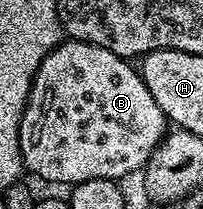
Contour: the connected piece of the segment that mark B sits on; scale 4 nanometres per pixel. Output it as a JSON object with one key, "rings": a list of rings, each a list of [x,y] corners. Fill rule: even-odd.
{"rings":[[[71,39],[59,44],[42,59],[36,70],[36,78],[30,87],[30,93],[26,99],[18,127],[18,145],[22,155],[22,166],[27,173],[31,172],[32,175],[39,176],[40,179],[47,180],[50,184],[73,186],[80,182],[88,182],[92,178],[121,181],[122,176],[128,175],[129,172],[134,172],[137,168],[138,171],[145,169],[148,158],[154,153],[158,143],[166,137],[168,121],[164,110],[160,110],[160,106],[156,106],[156,98],[152,98],[152,94],[148,94],[148,86],[142,80],[141,71],[135,65],[133,68],[130,64],[133,63],[129,59],[112,54],[112,50],[104,50],[95,44],[86,44],[83,40]]]}

